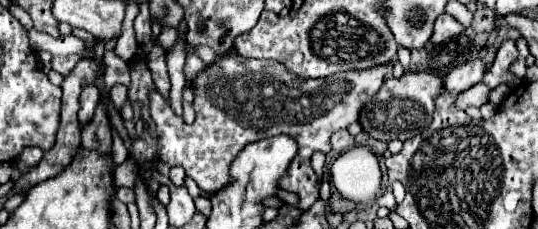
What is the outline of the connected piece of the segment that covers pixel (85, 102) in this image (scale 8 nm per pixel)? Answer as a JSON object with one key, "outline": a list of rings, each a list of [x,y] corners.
{"outline":[[[94,85],[84,87],[82,97],[80,97],[80,113],[78,113],[80,129],[82,129],[84,125],[88,125],[88,121],[94,117],[94,109],[96,109],[98,101],[100,101],[100,91],[98,91],[98,87],[94,87]]]}

